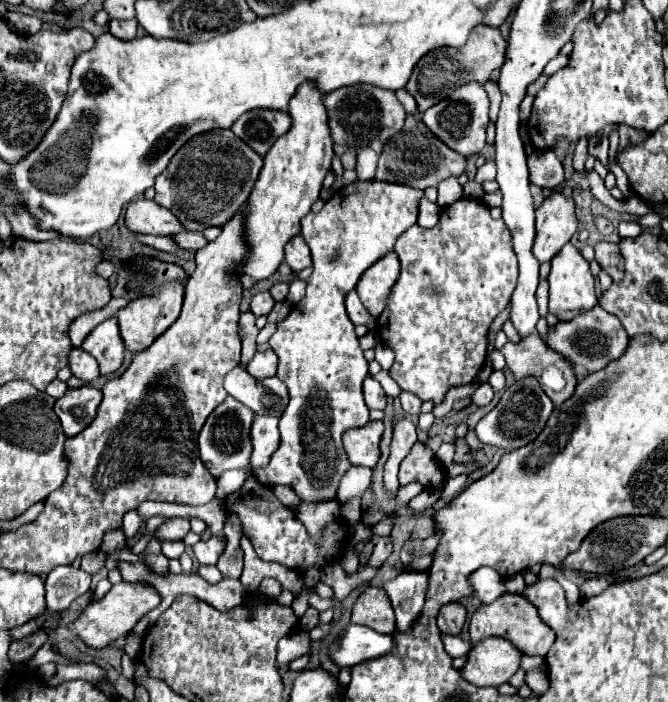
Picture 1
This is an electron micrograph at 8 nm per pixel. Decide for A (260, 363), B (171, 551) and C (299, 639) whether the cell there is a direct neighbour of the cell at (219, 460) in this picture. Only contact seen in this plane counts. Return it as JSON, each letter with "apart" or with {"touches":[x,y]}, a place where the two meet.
{"A":"apart","B":"apart","C":"apart"}

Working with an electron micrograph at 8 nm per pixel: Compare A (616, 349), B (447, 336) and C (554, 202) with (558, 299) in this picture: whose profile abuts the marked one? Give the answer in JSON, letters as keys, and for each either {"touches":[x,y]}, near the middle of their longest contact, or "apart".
{"A":{"touches":[578,312]},"B":"apart","C":{"touches":[559,251]}}

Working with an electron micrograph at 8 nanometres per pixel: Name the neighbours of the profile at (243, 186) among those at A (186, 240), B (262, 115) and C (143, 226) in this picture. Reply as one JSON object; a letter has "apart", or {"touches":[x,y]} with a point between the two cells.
{"A":{"touches":[193,231]},"B":{"touches":[246,143]},"C":{"touches":[172,210]}}

